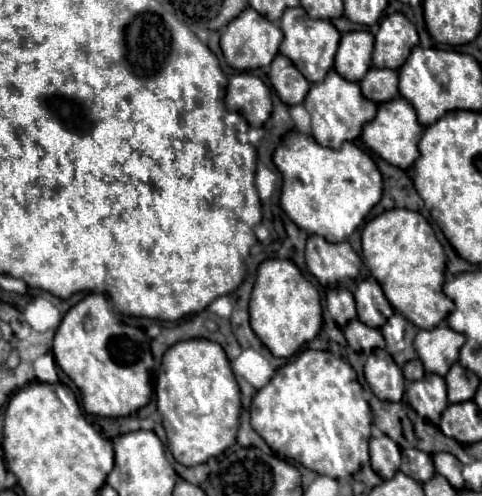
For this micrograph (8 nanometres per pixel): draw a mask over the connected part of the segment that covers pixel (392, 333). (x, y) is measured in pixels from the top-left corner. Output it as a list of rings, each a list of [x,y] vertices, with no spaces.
[[[394,312],[392,318],[388,318],[388,322],[380,328],[384,340],[386,340],[386,352],[394,358],[394,362],[402,368],[406,362],[416,358],[416,350],[414,350],[414,336],[418,332],[418,328],[408,322],[402,314]]]

